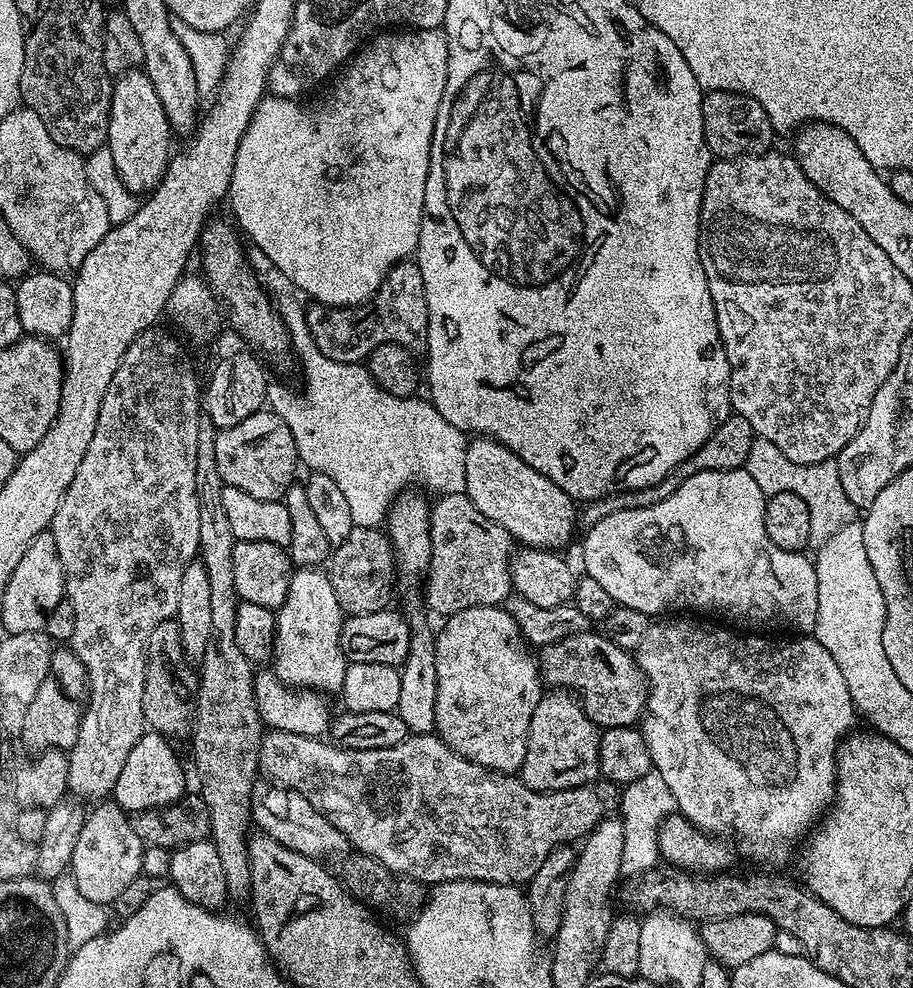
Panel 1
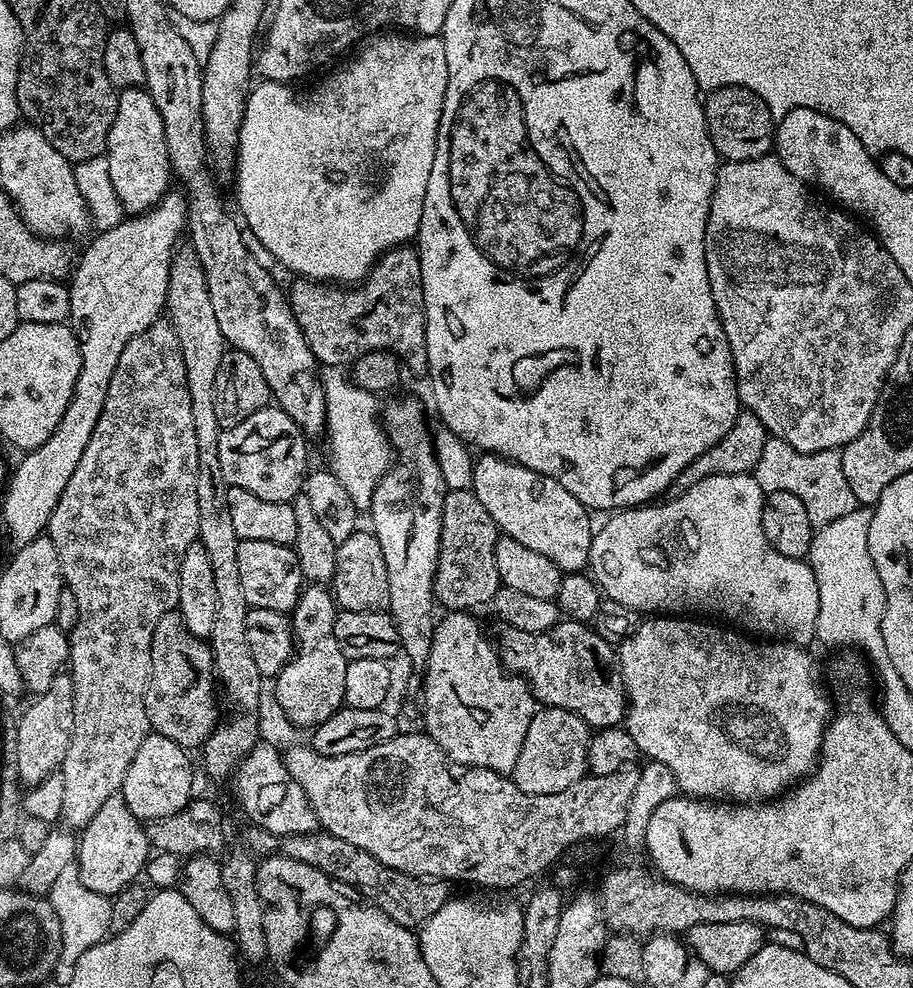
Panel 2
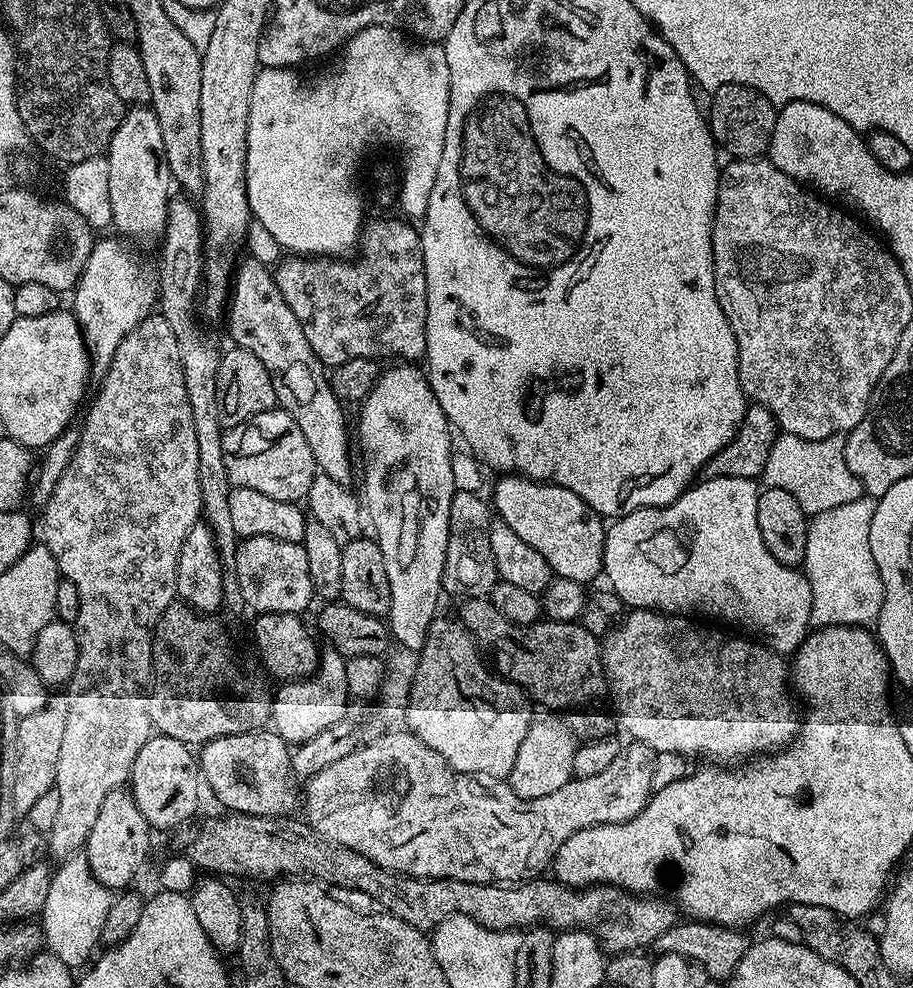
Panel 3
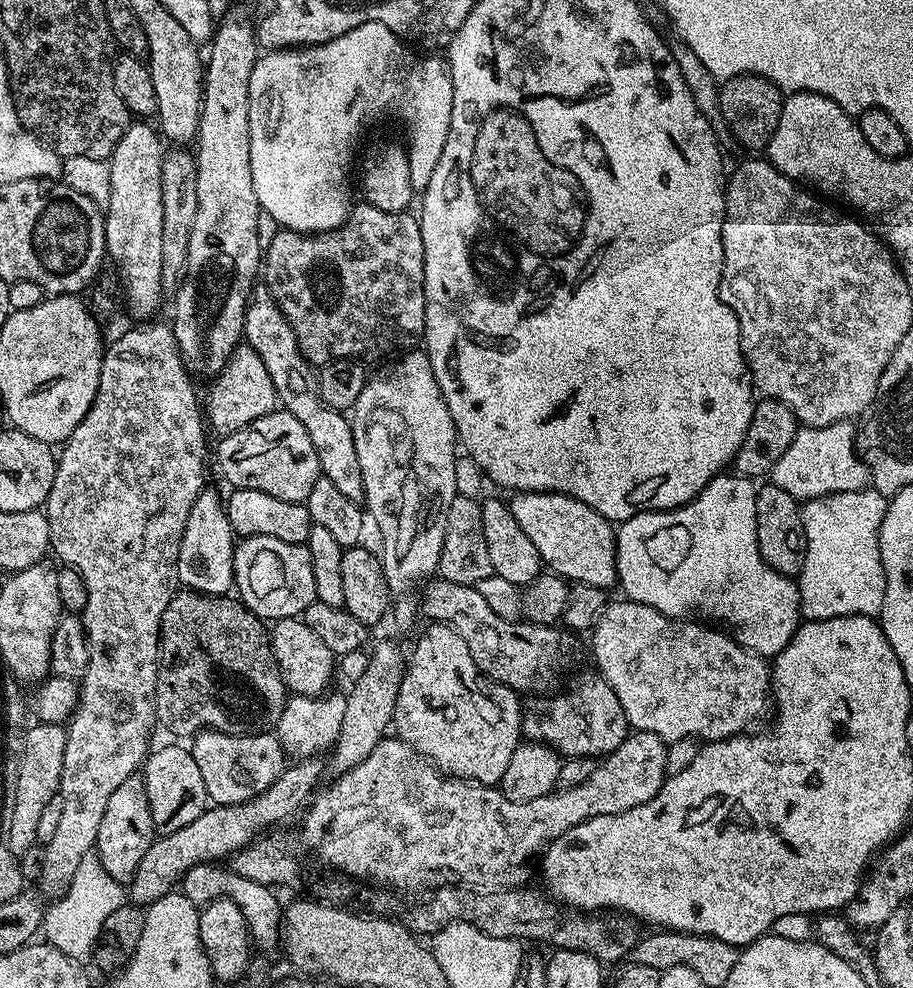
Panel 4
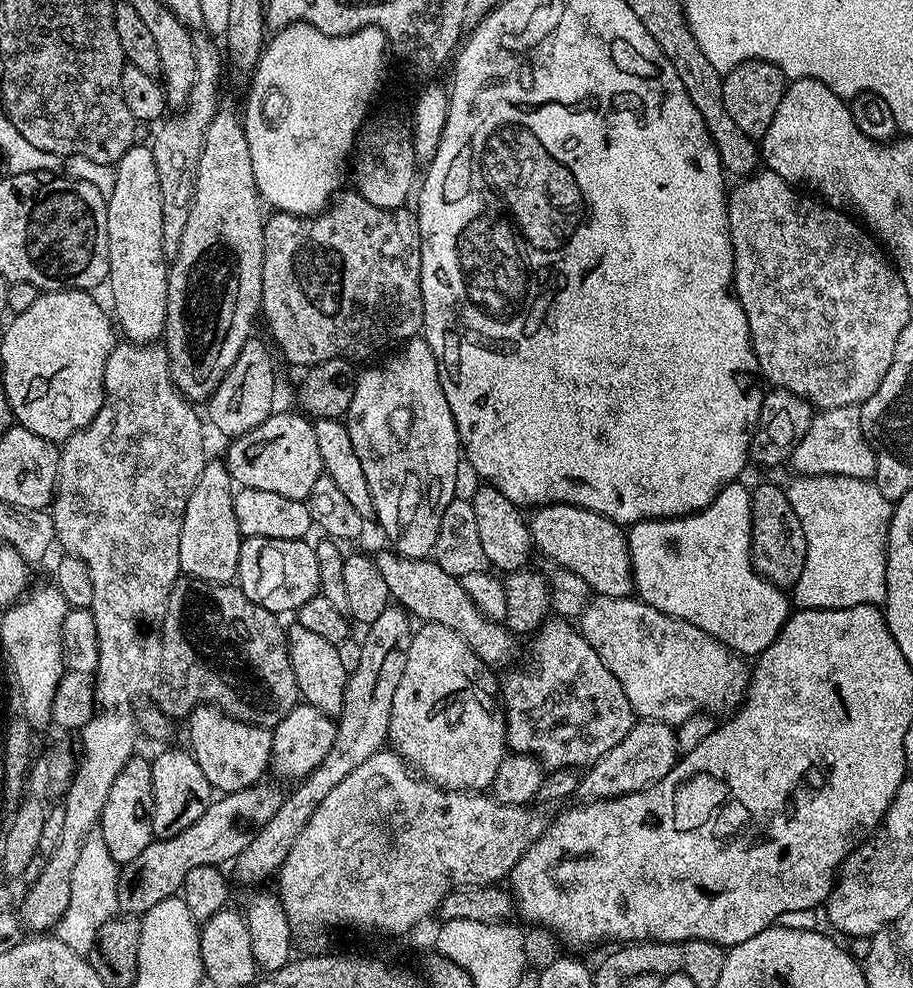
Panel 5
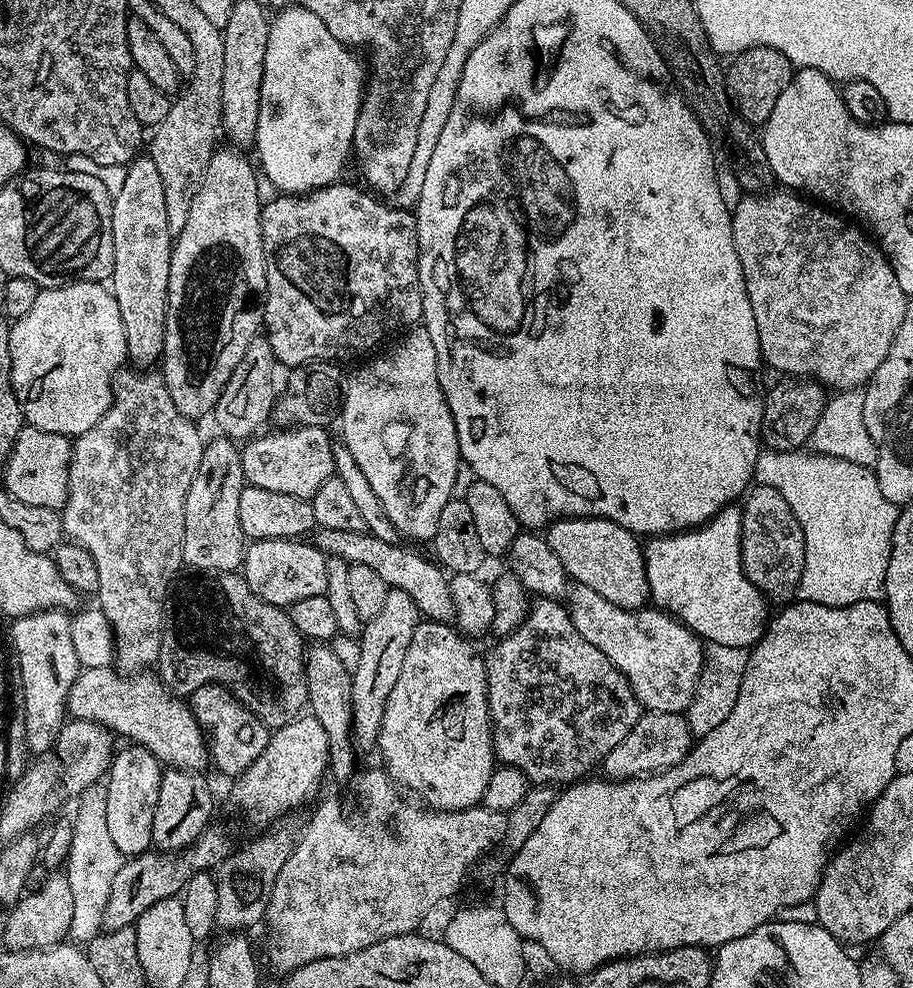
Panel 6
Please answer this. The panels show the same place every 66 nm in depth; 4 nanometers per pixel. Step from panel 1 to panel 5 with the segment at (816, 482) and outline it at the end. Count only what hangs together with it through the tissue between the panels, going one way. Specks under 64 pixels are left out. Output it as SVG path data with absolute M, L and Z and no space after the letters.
M859 405L827 408L813 415L810 428L791 454L790 464L799 475L873 479L877 460L862 430Z

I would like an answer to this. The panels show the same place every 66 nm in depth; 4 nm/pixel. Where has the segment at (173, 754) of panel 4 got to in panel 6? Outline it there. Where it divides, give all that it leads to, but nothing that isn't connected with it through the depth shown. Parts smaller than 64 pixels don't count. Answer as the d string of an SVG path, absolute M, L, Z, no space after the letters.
M165 767L162 782L158 786L158 806L154 806L152 843L161 852L179 852L193 842L209 827L212 816L212 792L205 777L184 768Z

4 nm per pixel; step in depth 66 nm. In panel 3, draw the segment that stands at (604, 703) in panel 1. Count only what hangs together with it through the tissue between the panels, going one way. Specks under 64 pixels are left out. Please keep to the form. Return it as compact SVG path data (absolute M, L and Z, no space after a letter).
M478 596L467 597L458 613L458 619L464 629L472 636L477 649L482 653L483 659L499 675L510 684L516 684L528 694L529 701L541 704L544 710L564 708L563 710L580 710L585 706L592 706L600 695L609 691L608 677L604 675L604 658L602 644L593 632L586 630L579 622L566 620L541 619L534 624L515 624L501 614L491 602L491 599Z

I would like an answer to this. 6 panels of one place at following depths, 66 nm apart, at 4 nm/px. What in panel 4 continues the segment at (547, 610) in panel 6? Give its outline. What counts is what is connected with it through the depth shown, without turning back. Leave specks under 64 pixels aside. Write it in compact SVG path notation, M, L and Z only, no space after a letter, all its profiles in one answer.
M595 670L582 673L569 686L568 692L560 692L557 696L548 695L552 694L536 698L541 700L534 701L529 708L527 705L526 715L522 720L522 732L529 741L547 744L555 752L560 753L561 757L603 758L630 735L626 710L622 710L618 694L610 690L608 683Z

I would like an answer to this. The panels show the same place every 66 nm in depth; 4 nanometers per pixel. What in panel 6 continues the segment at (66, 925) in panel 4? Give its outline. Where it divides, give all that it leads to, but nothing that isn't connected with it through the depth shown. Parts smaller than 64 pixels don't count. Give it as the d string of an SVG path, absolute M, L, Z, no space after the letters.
M94 785L81 794L77 801L78 812L73 813L73 836L66 859L66 875L73 895L74 911L69 937L78 944L87 944L102 930L102 914L105 913L106 901L110 898L112 883L116 873L126 861L111 841L110 830L106 823L105 790L101 785Z

